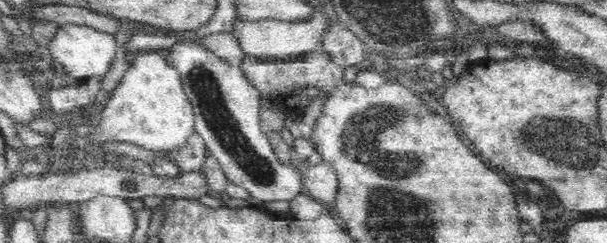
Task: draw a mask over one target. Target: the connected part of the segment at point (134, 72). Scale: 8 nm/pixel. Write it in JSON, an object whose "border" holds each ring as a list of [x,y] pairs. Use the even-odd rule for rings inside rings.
{"border":[[[156,51],[141,52],[130,60],[129,68],[121,82],[114,88],[105,109],[101,112],[99,124],[90,125],[85,138],[89,146],[107,146],[107,144],[135,144],[139,148],[147,148],[158,155],[171,150],[173,147],[182,145],[194,128],[194,108],[183,88],[179,69],[167,59],[157,54]]]}

